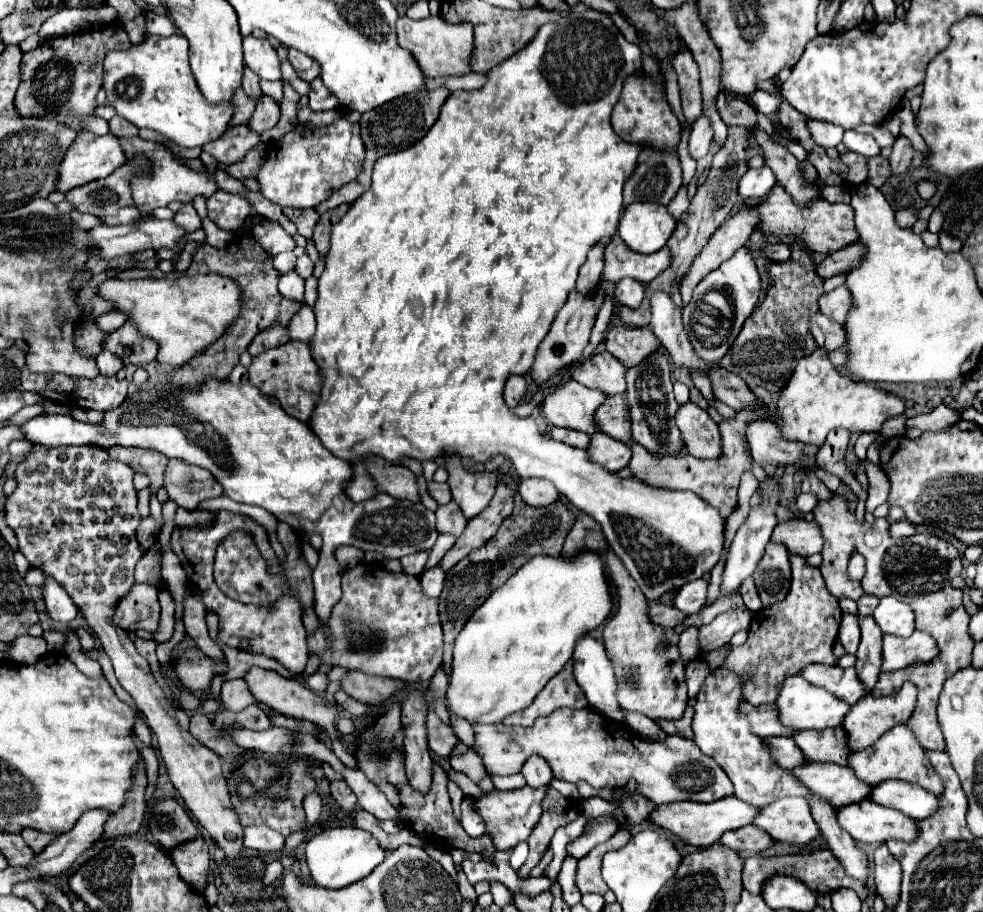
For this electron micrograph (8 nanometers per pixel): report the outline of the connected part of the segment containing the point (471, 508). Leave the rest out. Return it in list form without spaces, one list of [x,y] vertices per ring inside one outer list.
[[[445,456],[445,462],[447,462],[453,500],[459,504],[463,516],[471,520],[479,512],[483,512],[491,502],[499,482],[499,474],[497,472],[469,474],[461,466],[461,462],[455,460],[455,456]]]

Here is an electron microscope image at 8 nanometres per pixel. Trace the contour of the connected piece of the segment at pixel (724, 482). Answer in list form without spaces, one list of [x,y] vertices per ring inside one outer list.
[[[747,408],[743,412],[737,412],[735,418],[731,420],[723,420],[719,424],[721,430],[721,438],[723,438],[723,454],[719,460],[697,460],[691,454],[683,454],[683,456],[663,456],[663,460],[659,460],[659,456],[651,456],[649,452],[643,452],[643,448],[637,448],[639,444],[633,444],[633,458],[631,458],[631,472],[635,478],[657,486],[657,488],[671,488],[671,490],[693,490],[697,496],[701,496],[703,500],[709,500],[719,512],[721,516],[729,516],[735,506],[737,506],[737,488],[739,488],[739,478],[745,470],[751,468],[749,462],[749,454],[747,454],[747,440],[745,440],[745,426],[751,420],[771,420],[773,416],[771,412],[759,410],[755,412],[755,408]]]

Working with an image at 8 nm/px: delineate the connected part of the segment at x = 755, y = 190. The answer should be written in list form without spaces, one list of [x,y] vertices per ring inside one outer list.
[[[763,166],[757,170],[751,168],[739,180],[739,194],[745,200],[759,200],[759,198],[767,196],[775,184],[777,184],[777,178],[769,166]]]

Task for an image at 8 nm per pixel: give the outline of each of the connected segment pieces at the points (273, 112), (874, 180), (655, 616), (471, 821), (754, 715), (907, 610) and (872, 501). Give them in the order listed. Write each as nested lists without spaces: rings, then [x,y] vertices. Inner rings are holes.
[[[263,96],[259,100],[259,104],[257,104],[257,108],[255,108],[255,112],[253,112],[253,116],[251,116],[247,126],[253,132],[263,134],[265,130],[271,130],[279,122],[279,116],[281,116],[281,112],[279,112],[277,102],[273,98],[269,98],[269,96]]]
[[[875,156],[869,160],[869,178],[867,182],[881,188],[891,176],[891,168],[889,168],[889,158],[885,156]]]
[[[649,604],[649,618],[651,618],[651,624],[657,624],[661,628],[673,628],[675,624],[681,624],[685,620],[685,616],[677,610],[677,608],[671,608],[667,604]]]
[[[465,798],[461,802],[461,812],[463,812],[463,828],[471,838],[477,838],[483,834],[483,820],[479,820],[479,816],[475,816],[475,812],[471,812],[471,800]]]
[[[743,702],[743,714],[749,716],[751,726],[755,728],[755,734],[769,738],[769,736],[795,736],[799,730],[785,726],[779,718],[779,710],[775,704],[759,704],[751,706]]]
[[[893,596],[881,598],[875,614],[875,622],[883,630],[883,634],[895,634],[895,636],[911,636],[915,632],[915,612],[911,606],[895,600]]]
[[[865,459],[865,462],[859,462],[857,466],[853,466],[853,470],[857,470],[859,466],[865,466],[865,470],[867,470],[869,488],[866,500],[866,512],[873,513],[878,506],[887,502],[890,483],[881,466],[873,466],[868,459]]]

